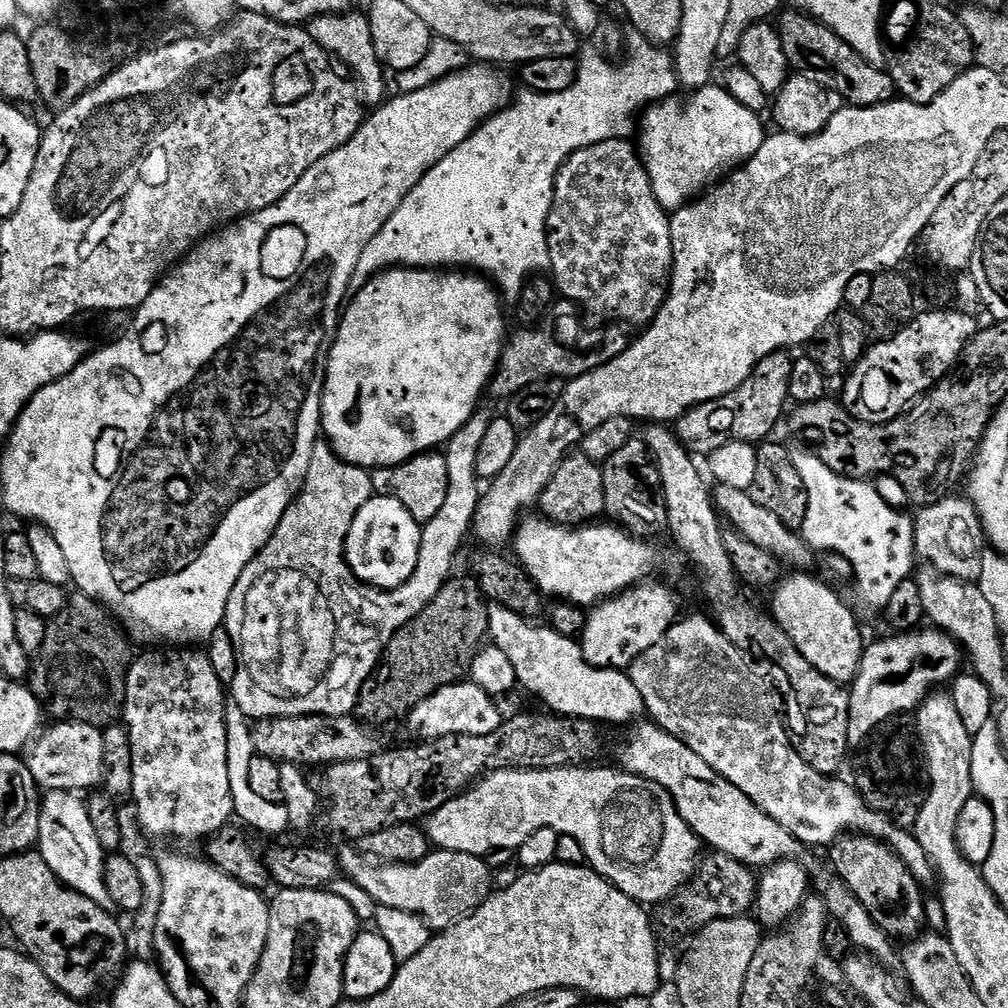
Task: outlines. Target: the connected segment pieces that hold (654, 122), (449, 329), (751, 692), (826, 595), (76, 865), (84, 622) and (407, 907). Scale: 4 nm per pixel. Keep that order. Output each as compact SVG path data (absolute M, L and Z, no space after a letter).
M724 87L698 88L689 96L692 97L685 104L680 98L659 101L638 120L640 158L644 161L656 200L666 210L684 207L713 182L754 158L766 135L761 117L746 110L746 106L738 106Z
M389 268L388 271L369 280L357 292L360 293L357 296L355 293L347 301L340 318L340 326L336 329L336 340L332 344L332 353L328 359L328 373L324 379L324 401L320 407L320 422L327 443L332 445L333 450L342 459L351 464L357 464L359 468L375 470L401 464L409 460L411 456L418 456L422 452L436 450L447 445L448 439L458 434L458 430L462 430L462 426L466 426L468 419L478 411L479 404L476 403L479 402L480 395L491 385L492 376L496 372L496 367L500 365L500 356L506 347L505 305L491 280L468 270Z
M707 615L692 616L689 620L677 619L676 623L655 646L650 646L646 654L635 660L630 669L634 686L638 686L638 694L642 694L647 715L659 728L667 730L674 738L678 738L706 766L710 766L722 778L734 782L746 798L750 798L766 814L770 814L776 822L786 826L793 838L801 845L825 844L831 846L845 834L873 836L875 840L883 840L906 862L906 866L919 880L921 885L933 883L934 869L926 850L918 842L918 838L907 828L901 828L895 820L886 814L874 810L856 791L851 783L843 784L840 778L823 776L814 770L796 751L793 737L790 735L785 717L780 717L780 704L768 684L763 684L752 673L749 657L734 642L724 637L723 632Z
M812 574L785 575L776 585L772 596L772 619L790 634L790 642L798 646L802 658L814 666L826 678L848 686L855 680L860 663L864 657L866 639L860 633L860 624L856 616L836 597L836 592L828 584L808 576Z
M47 791L41 799L37 851L50 870L68 888L82 894L103 908L113 907L104 880L106 853L90 821L87 803L68 791Z
M83 594L69 595L64 609L48 620L46 642L42 642L42 650L34 657L30 668L32 693L40 701L43 711L53 716L53 721L89 724L105 730L124 715L126 682L134 659L132 648L134 649L133 641L101 601Z
M348 846L352 848L339 849L338 859L340 862L340 871L346 877L349 876L366 895L372 900L377 900L375 903L381 908L393 908L394 910L402 910L403 912L415 912L424 917L428 922L428 927L433 930L443 930L450 927L452 924L457 924L462 918L470 916L474 910L478 910L478 906L482 906L487 902L488 897L494 891L494 872L488 867L485 857L475 856L474 854L466 854L465 852L446 852L443 850L432 850L426 858L422 858L417 864L389 864L387 862L378 862L376 857L369 854L367 851L361 850L359 847Z

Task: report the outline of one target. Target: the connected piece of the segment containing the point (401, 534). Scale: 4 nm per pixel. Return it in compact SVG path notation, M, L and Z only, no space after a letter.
M373 495L372 500L358 510L354 526L350 526L344 557L360 581L387 590L402 586L414 574L421 543L422 528L410 510L394 498Z

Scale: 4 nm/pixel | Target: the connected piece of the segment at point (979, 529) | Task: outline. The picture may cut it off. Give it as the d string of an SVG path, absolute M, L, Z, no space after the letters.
M949 494L936 504L929 504L919 509L920 513L914 516L914 542L916 543L916 555L921 561L927 562L942 576L949 576L955 580L969 582L979 581L982 574L982 558L986 551L986 537L984 527L980 524L980 515L971 500L963 495Z

